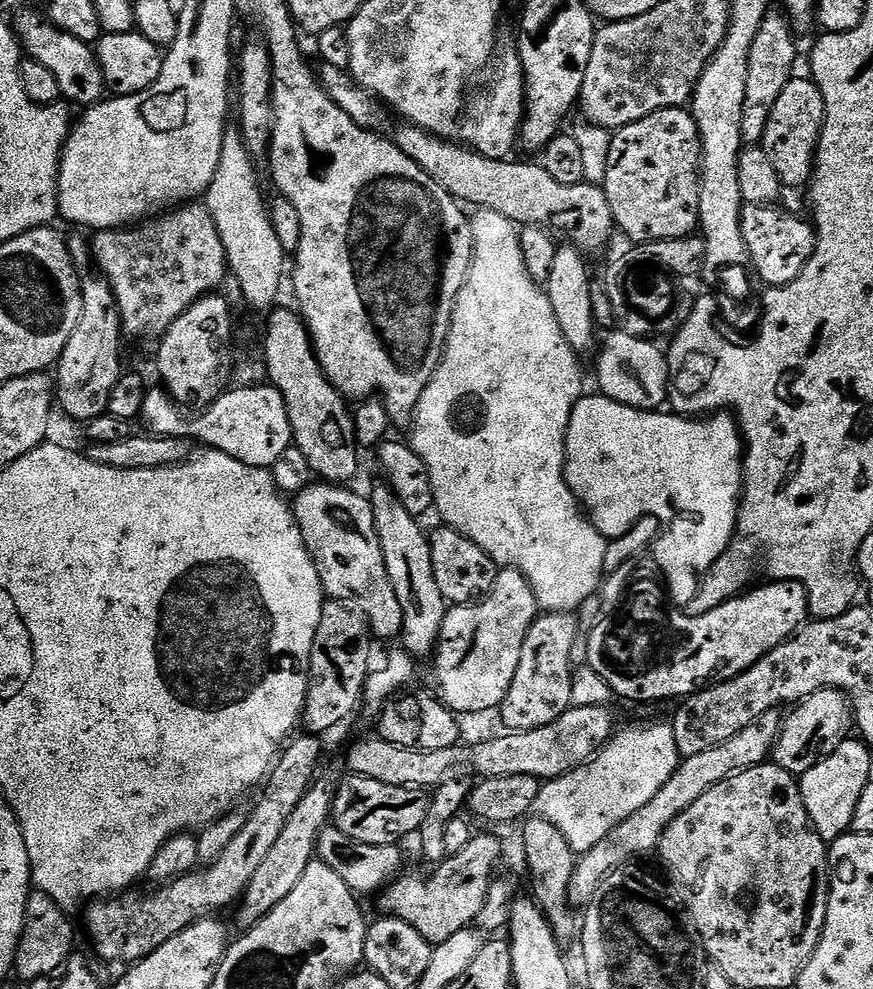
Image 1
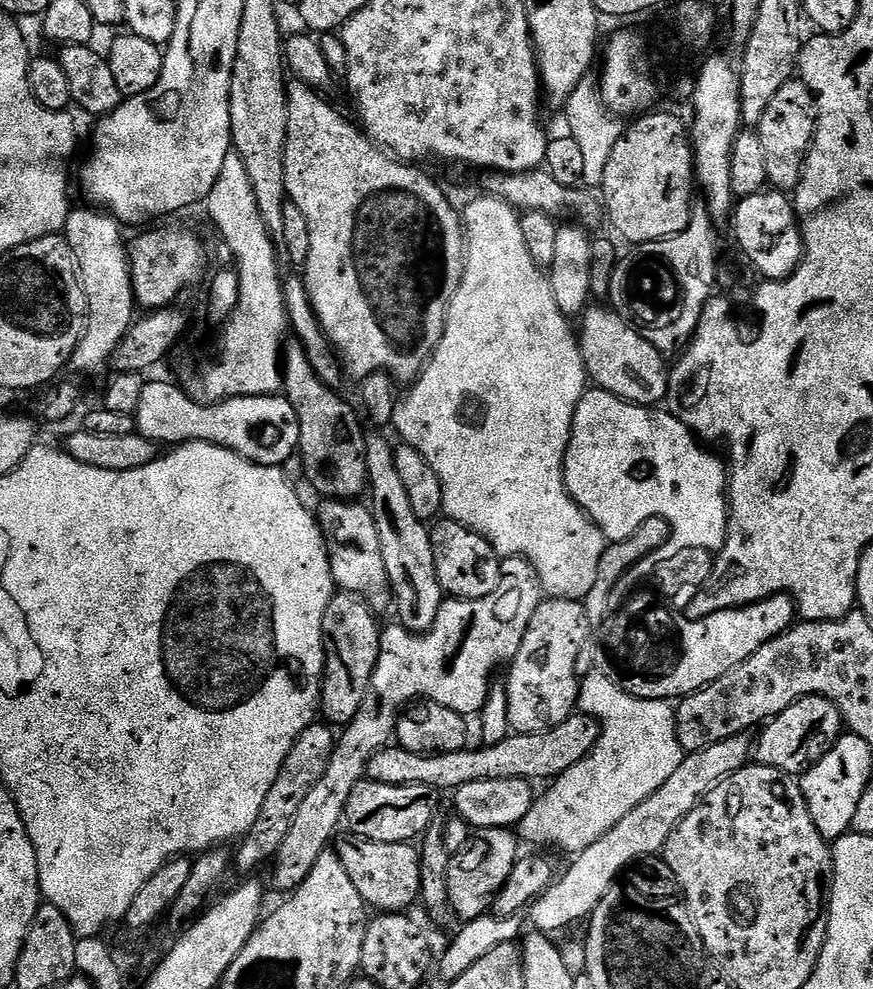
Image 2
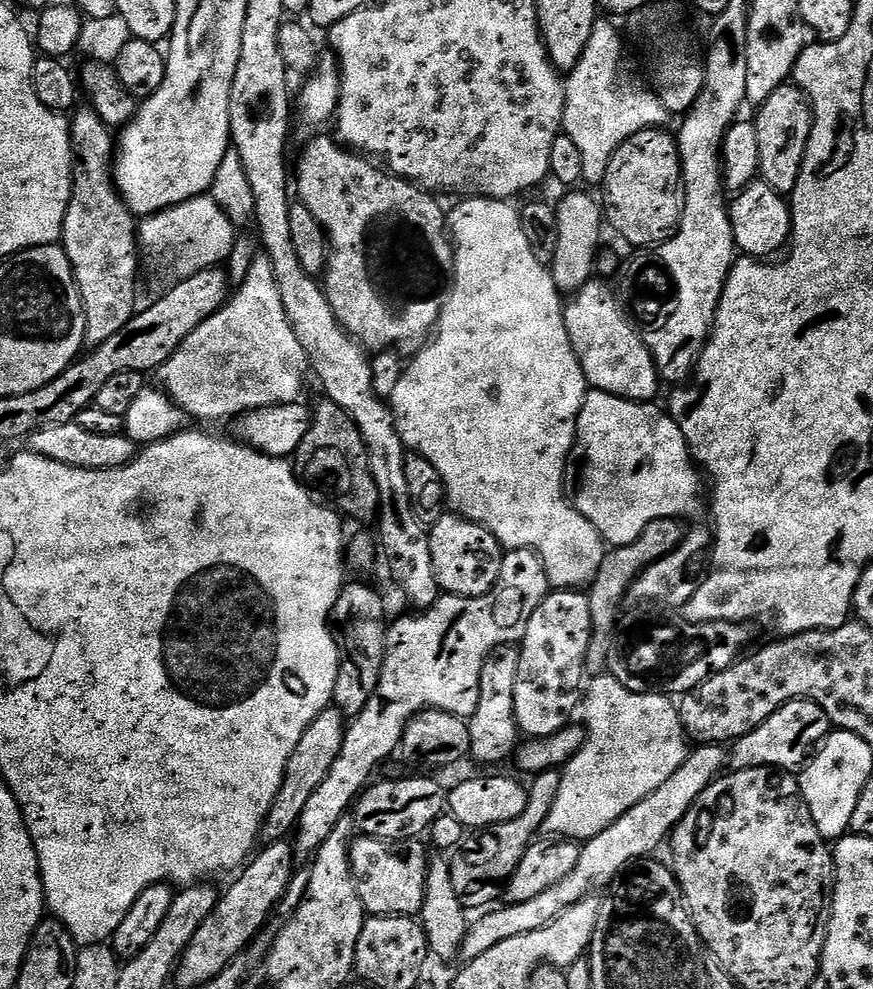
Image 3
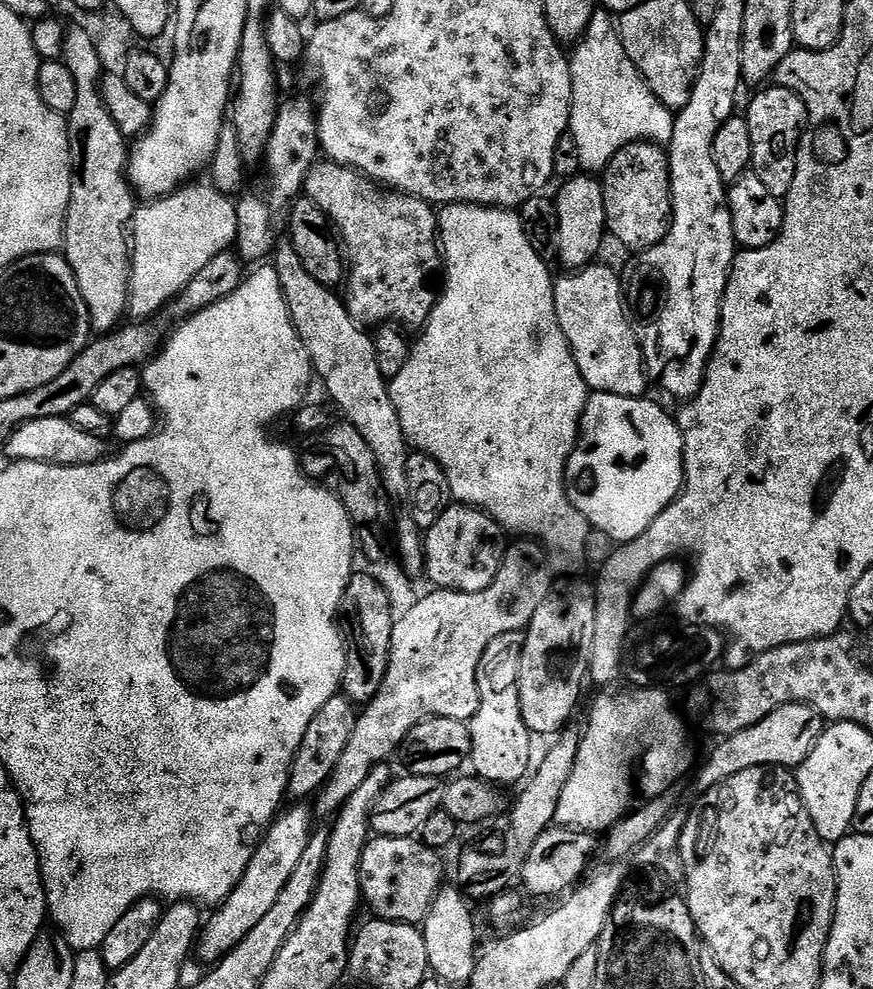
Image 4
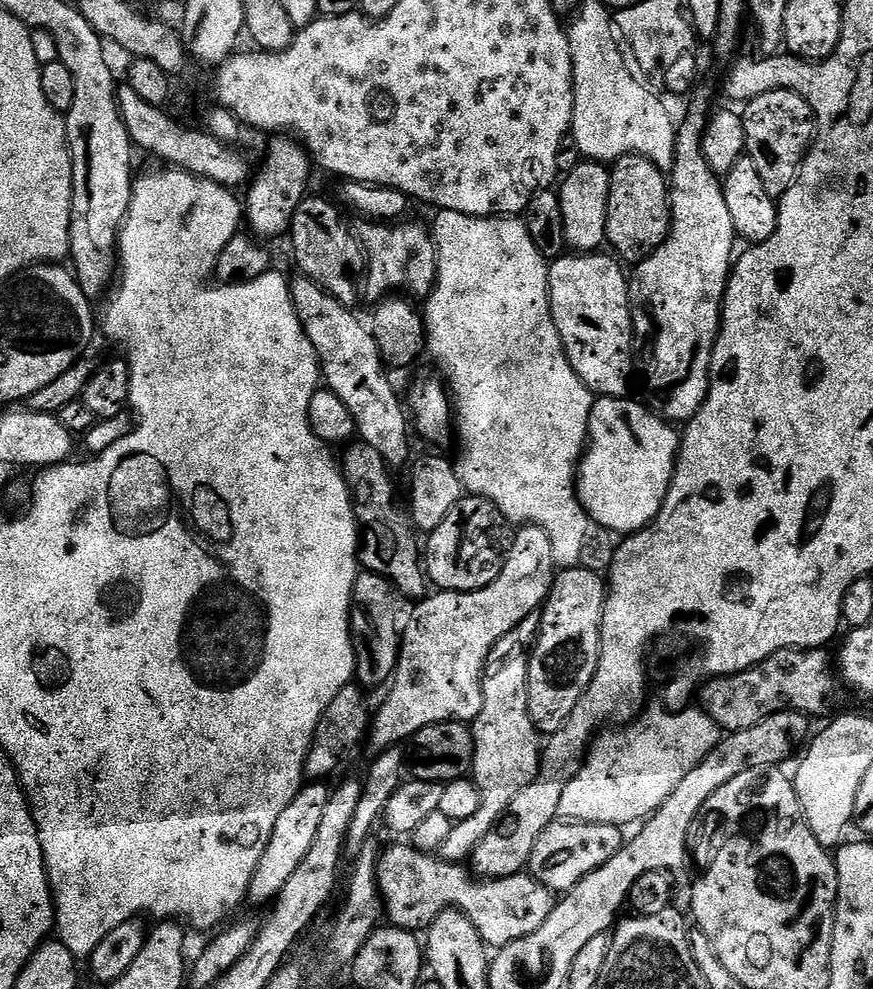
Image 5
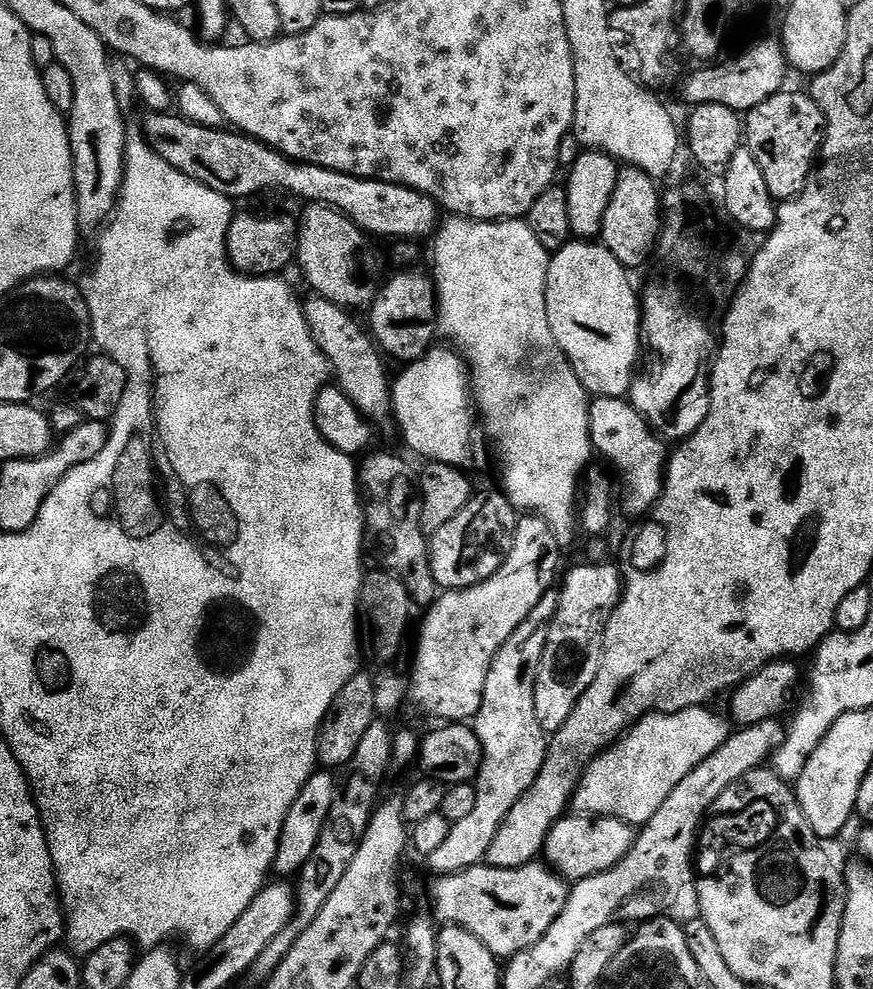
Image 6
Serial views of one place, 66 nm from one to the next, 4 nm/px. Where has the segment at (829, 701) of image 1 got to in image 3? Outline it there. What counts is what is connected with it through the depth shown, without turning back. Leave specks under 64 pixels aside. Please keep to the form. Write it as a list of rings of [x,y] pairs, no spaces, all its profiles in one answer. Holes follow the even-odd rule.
[[[791,700],[774,710],[774,714],[766,718],[766,722],[762,722],[757,728],[750,730],[750,734],[731,745],[731,771],[767,767],[781,770],[799,769],[823,744],[831,731],[832,723],[828,721],[828,715],[826,710],[822,710],[822,706],[818,706],[813,700]]]

